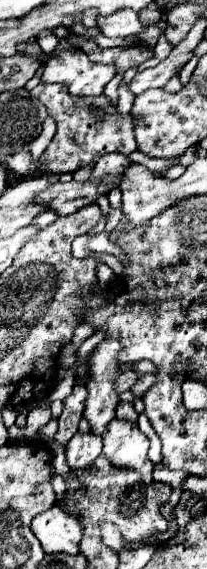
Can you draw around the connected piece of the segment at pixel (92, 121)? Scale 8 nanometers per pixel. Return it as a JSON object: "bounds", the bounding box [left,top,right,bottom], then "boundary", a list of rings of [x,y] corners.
{"bounds":[30,82,138,174],"boundary":[[[42,82],[30,90],[30,96],[38,98],[48,108],[48,114],[54,118],[58,128],[52,144],[39,159],[40,174],[72,174],[92,162],[98,162],[98,158],[108,152],[122,152],[124,156],[130,156],[134,150],[138,150],[134,140],[134,116],[122,116],[116,110],[116,104],[104,94],[78,96],[78,100],[74,100],[74,96],[66,92],[64,84]]]}

